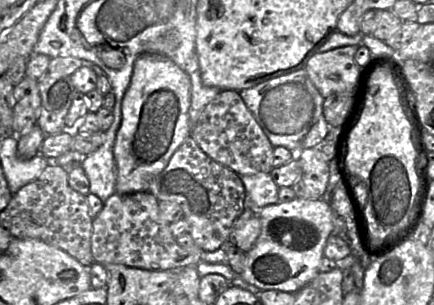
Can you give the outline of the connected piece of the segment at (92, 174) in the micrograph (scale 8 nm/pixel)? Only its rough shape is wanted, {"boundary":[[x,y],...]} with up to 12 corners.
{"boundary":[[115,95],[113,122],[103,144],[80,163],[89,193],[105,202],[116,192],[113,155],[122,100]]}

